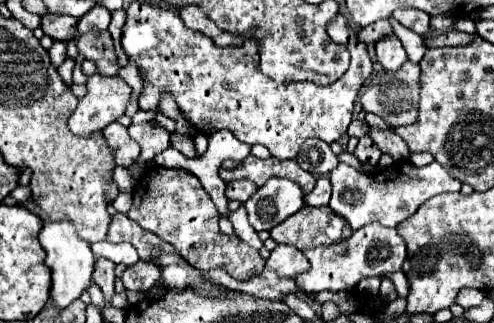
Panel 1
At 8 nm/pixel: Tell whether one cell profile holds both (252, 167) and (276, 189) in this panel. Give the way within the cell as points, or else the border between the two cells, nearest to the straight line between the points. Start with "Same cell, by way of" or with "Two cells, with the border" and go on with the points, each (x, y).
Two cells, with the border (257, 188), (265, 185), (271, 178), (285, 178), (285, 180), (296, 182), (302, 188), (304, 197)

